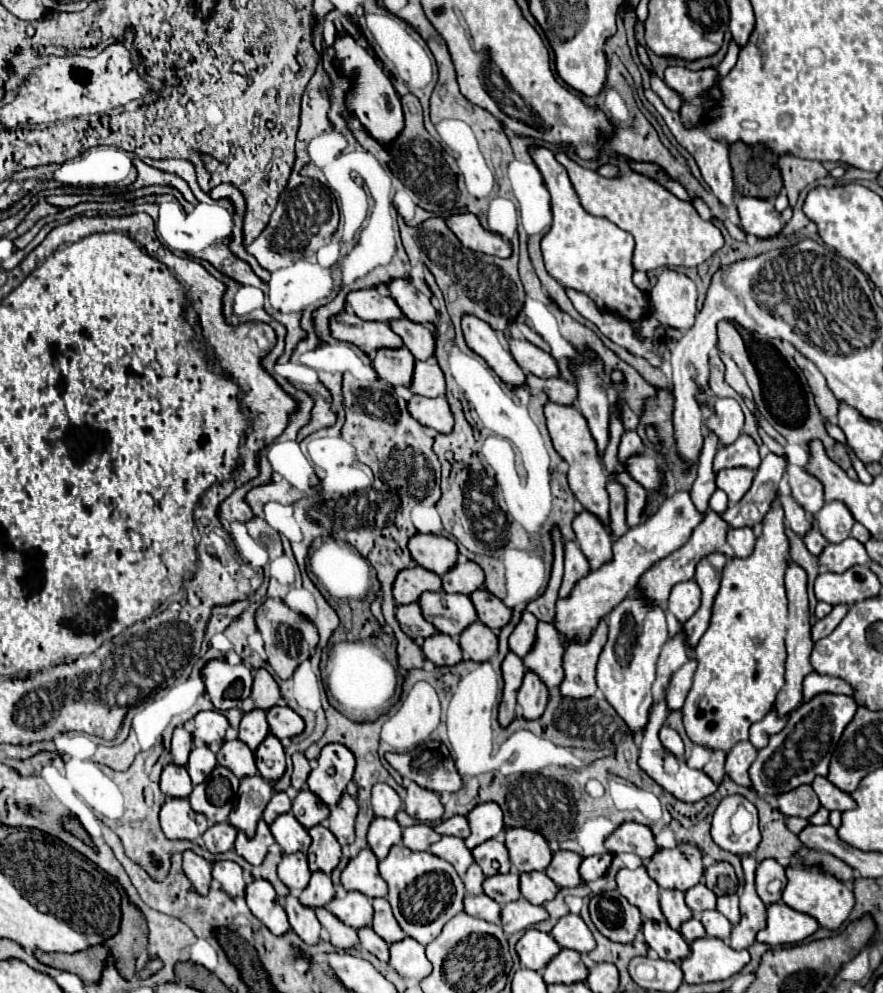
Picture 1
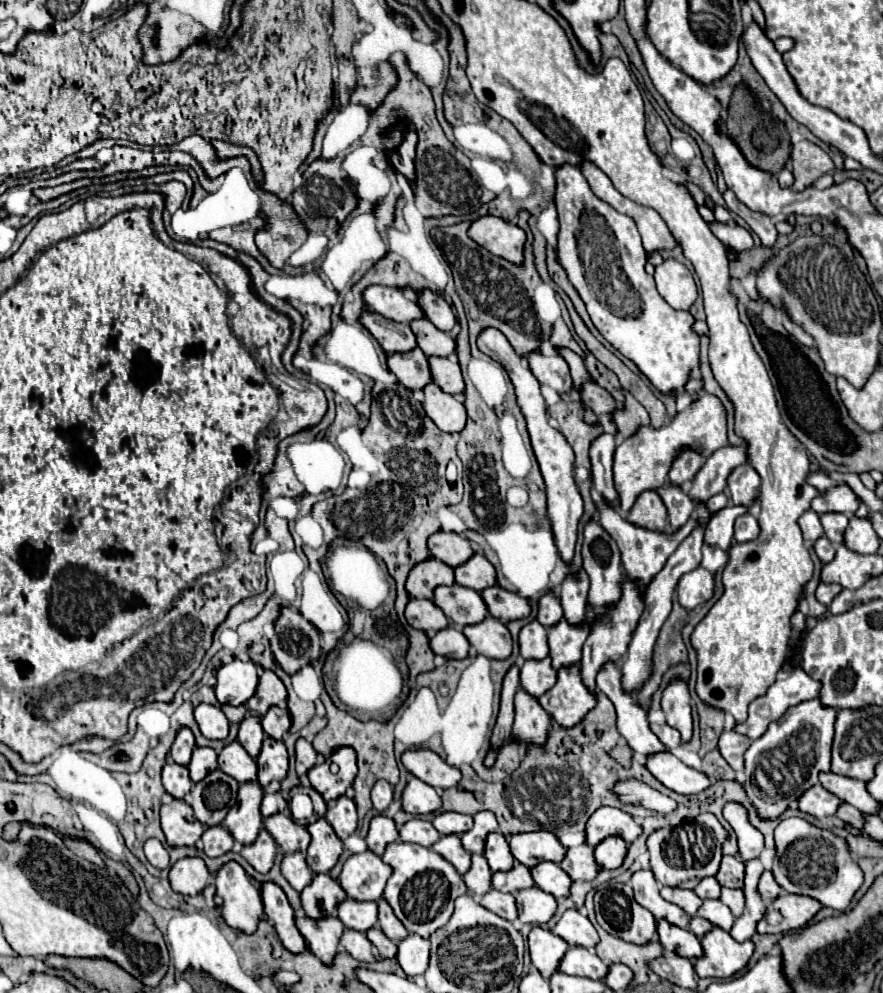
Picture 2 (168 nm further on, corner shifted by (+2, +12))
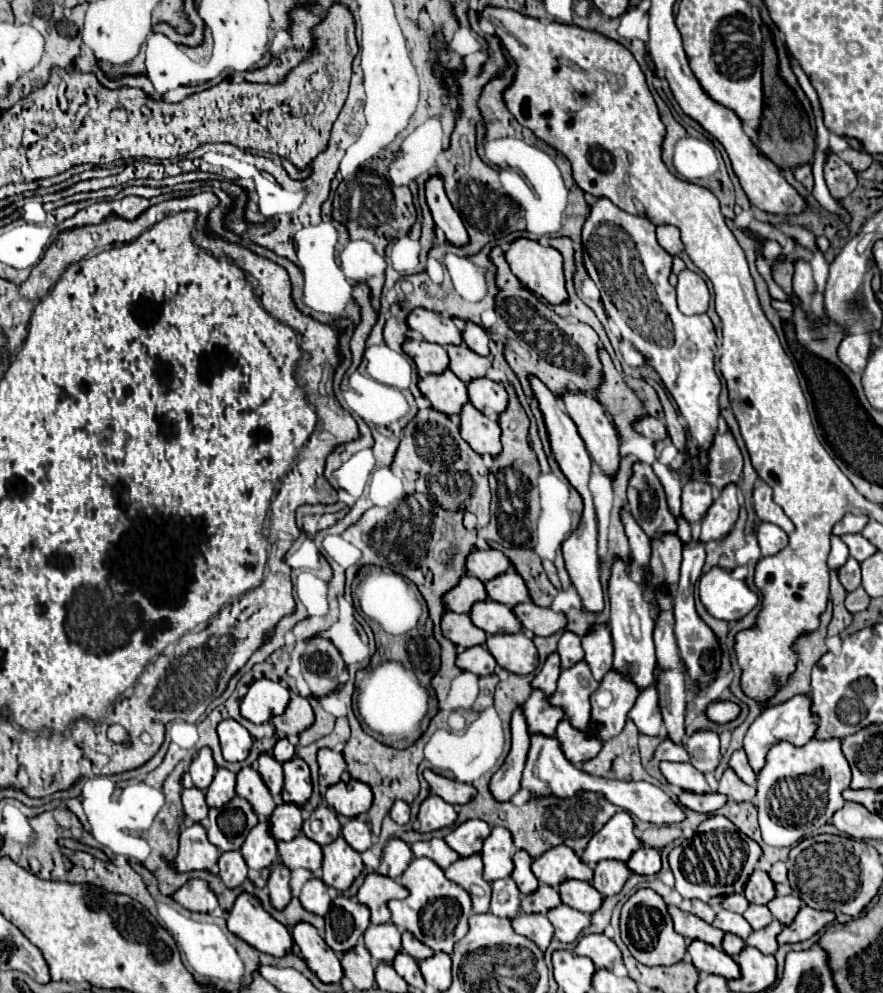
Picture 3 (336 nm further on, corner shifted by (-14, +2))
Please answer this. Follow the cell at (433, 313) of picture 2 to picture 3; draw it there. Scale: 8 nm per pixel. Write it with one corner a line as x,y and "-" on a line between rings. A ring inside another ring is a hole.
464,322
464,330
462,330
462,340
468,344
470,350
474,350
480,356
488,356
488,334
482,326
474,324
474,322

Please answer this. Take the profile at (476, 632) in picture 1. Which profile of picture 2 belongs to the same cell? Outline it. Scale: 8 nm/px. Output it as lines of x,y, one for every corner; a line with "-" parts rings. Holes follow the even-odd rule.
488,616
480,624
466,626
464,636
478,654
484,654
488,658
506,660
512,654
512,636
506,624
492,616

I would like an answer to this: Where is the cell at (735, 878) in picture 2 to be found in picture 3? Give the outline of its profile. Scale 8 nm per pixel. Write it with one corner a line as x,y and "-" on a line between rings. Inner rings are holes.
754,870
748,878
748,882
746,882
744,896
752,904
768,904
776,896
774,884
768,878
768,874
762,872
762,870

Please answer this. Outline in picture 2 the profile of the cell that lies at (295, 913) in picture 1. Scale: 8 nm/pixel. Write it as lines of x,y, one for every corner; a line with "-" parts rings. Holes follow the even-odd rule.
296,918
296,926
306,938
308,950
326,966
330,966
340,950
340,936
344,934
344,924
340,924
338,918

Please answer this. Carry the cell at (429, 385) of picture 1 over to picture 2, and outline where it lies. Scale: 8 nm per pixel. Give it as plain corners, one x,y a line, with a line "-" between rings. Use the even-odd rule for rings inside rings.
446,356
446,358
430,358
432,378
434,382
448,394
462,394
464,392
464,378
458,364
458,356

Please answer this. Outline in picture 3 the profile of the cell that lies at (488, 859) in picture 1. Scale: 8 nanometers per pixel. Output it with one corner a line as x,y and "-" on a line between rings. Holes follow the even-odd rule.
518,850
518,852
512,856
512,860
514,860
512,880
516,882
516,886
518,886
518,890
520,890
522,894
530,894
530,892
536,890
536,886
538,886
538,880
536,880
536,876
534,876
532,870
530,870
532,858
530,858
524,850

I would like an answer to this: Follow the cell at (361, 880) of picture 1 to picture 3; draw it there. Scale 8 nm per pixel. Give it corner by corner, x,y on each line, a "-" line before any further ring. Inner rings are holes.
370,872
356,896
360,902
364,902
370,908
372,922
380,924
380,922
388,922
392,916
388,902
392,898
406,898
408,894
410,890
400,882
396,882
394,878
384,876
380,872

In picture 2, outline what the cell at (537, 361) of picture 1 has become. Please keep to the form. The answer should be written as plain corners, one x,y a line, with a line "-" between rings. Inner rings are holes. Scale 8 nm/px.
532,352
528,354
528,362
540,384
554,388
558,394
568,394
572,390
572,376
562,356
544,356
542,352

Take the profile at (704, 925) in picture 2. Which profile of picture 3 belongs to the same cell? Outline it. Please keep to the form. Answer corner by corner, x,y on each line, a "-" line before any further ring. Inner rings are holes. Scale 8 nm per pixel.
724,934
724,938
722,938
722,950
726,954
730,954
730,956
738,954
742,948
744,948
744,942
740,938
736,938
734,934

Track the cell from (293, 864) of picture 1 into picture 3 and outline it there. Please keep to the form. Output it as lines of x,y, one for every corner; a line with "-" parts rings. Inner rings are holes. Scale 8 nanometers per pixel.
310,878
302,892
300,892
300,902
306,910
324,916
328,912
330,906
330,894
328,894
328,886
320,880
320,878

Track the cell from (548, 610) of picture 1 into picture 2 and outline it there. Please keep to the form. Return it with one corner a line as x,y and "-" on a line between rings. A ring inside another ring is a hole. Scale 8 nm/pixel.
548,592
546,596
540,598
540,608
538,608
538,620
540,624
544,624
546,628
550,628
552,624
558,624
562,620
562,608
560,608
560,600
554,592

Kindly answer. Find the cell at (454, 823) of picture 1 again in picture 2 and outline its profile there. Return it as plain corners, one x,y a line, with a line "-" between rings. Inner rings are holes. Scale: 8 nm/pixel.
442,812
432,820
432,824
442,836
448,836
448,834
460,836
472,828
472,816
458,814
458,812

